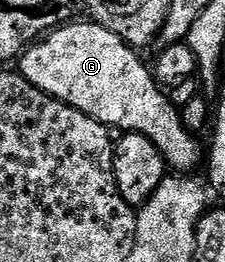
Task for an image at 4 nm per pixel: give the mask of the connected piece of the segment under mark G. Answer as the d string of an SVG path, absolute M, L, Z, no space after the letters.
M71 21L65 27L57 27L41 41L31 43L17 60L16 67L21 75L36 89L48 93L54 99L72 105L72 109L80 109L88 117L100 121L106 127L118 133L146 135L156 149L166 159L167 168L174 173L194 173L204 163L204 143L197 134L189 131L182 120L182 112L170 102L170 96L158 86L158 80L149 66L142 64L137 50L122 40L112 29L102 27L93 21L78 23Z

